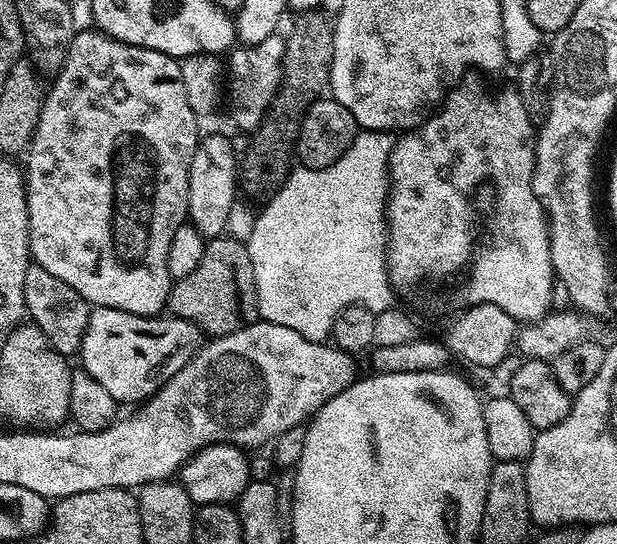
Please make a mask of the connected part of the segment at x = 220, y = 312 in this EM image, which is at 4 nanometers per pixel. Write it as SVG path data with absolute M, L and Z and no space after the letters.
M227 233L207 240L202 261L194 268L194 273L173 282L167 310L177 319L198 325L208 337L229 335L257 322L260 319L258 289L247 242L233 239Z

